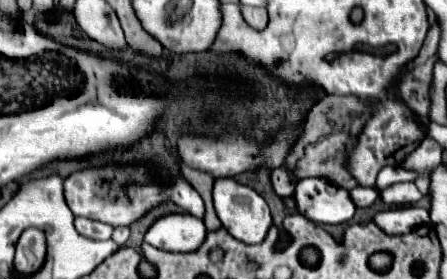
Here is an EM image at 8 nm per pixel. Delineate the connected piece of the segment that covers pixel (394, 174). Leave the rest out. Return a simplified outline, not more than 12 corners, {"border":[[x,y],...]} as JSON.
{"border":[[401,166],[383,167],[376,187],[383,190],[398,182],[414,182],[416,172]]}

